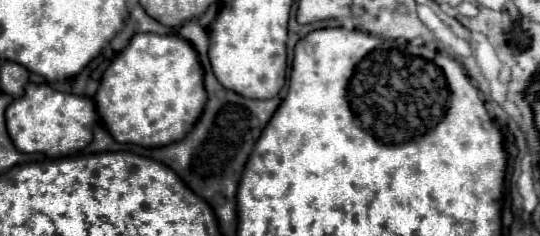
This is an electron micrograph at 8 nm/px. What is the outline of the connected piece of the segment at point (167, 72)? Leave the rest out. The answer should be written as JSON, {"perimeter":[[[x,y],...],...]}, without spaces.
{"perimeter":[[[134,34],[128,46],[106,68],[100,88],[94,96],[94,102],[96,102],[98,114],[102,116],[108,132],[112,134],[116,142],[140,144],[144,148],[166,146],[166,144],[182,140],[182,136],[190,132],[190,128],[202,114],[202,108],[206,104],[206,90],[204,90],[202,80],[204,80],[202,66],[190,42],[176,36]]]}

